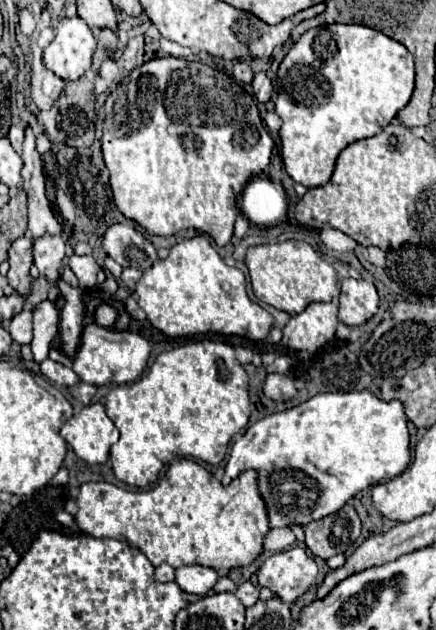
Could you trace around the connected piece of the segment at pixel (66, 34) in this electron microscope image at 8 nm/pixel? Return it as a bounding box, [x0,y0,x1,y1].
[44,17,96,81]

